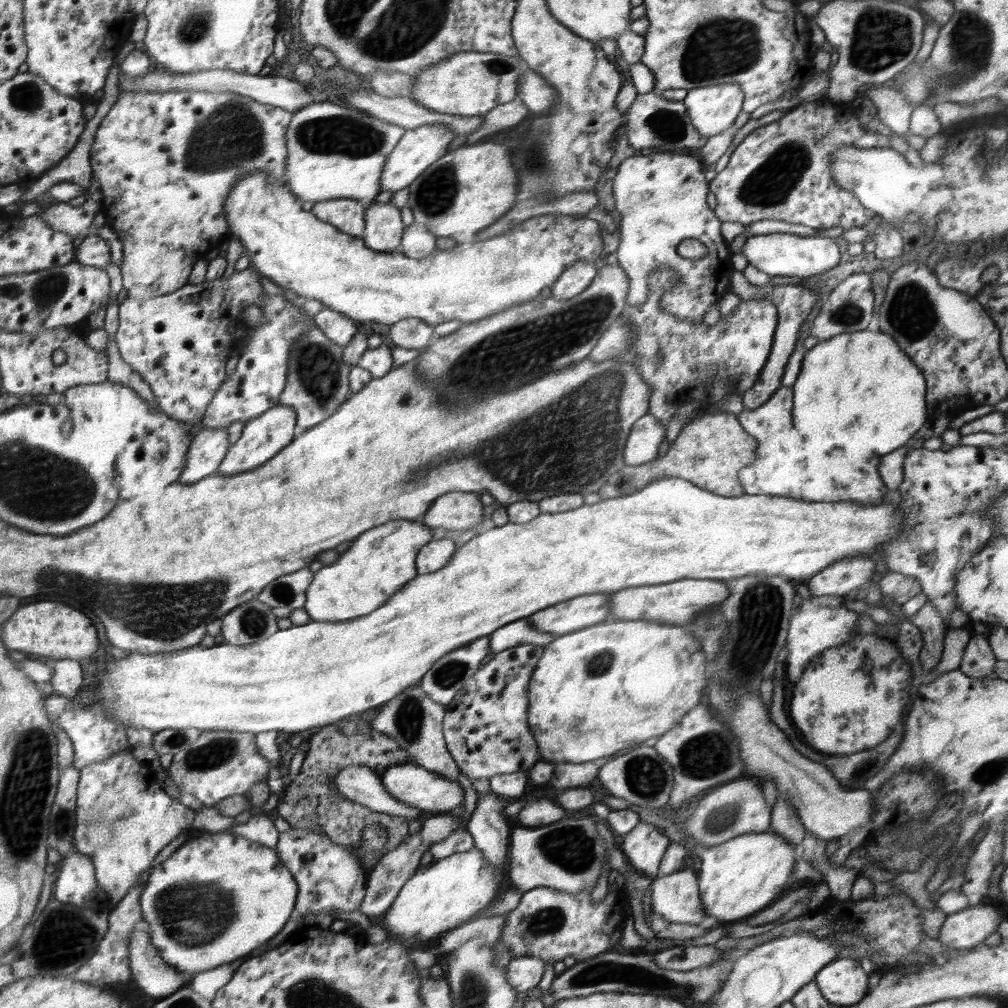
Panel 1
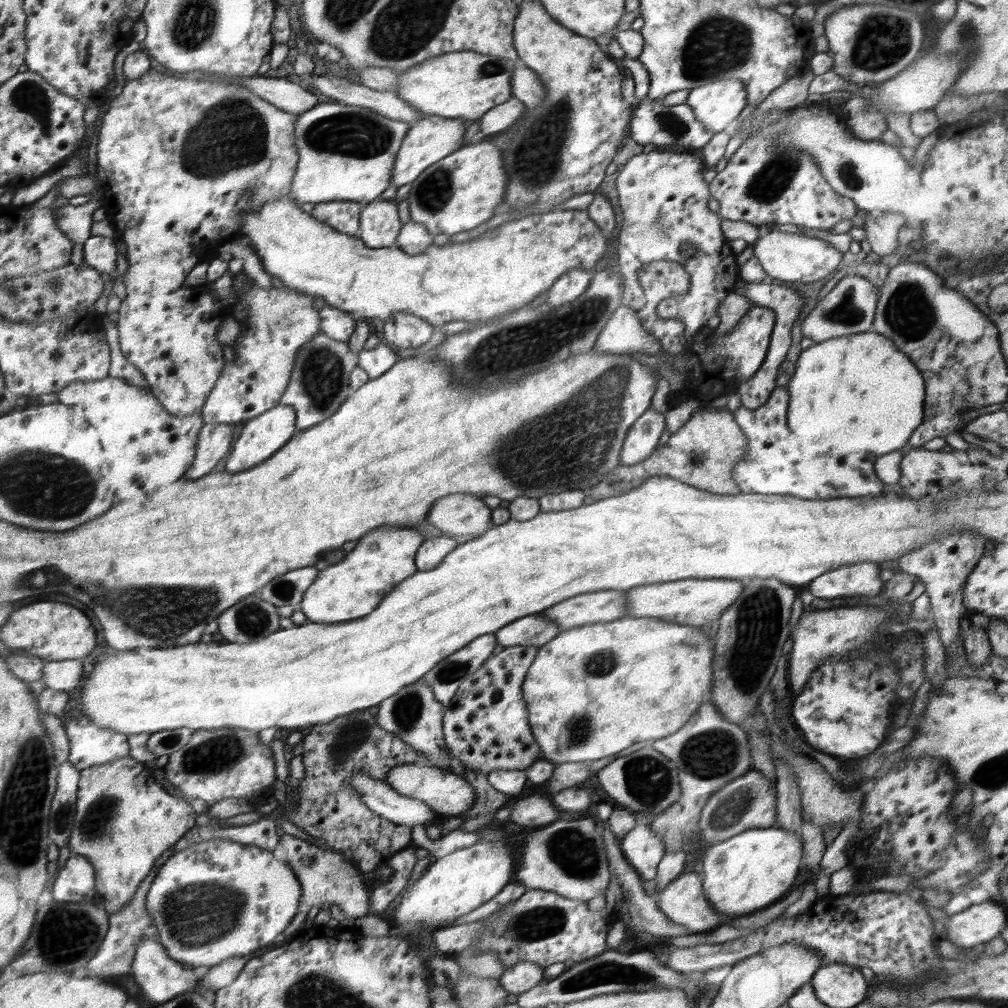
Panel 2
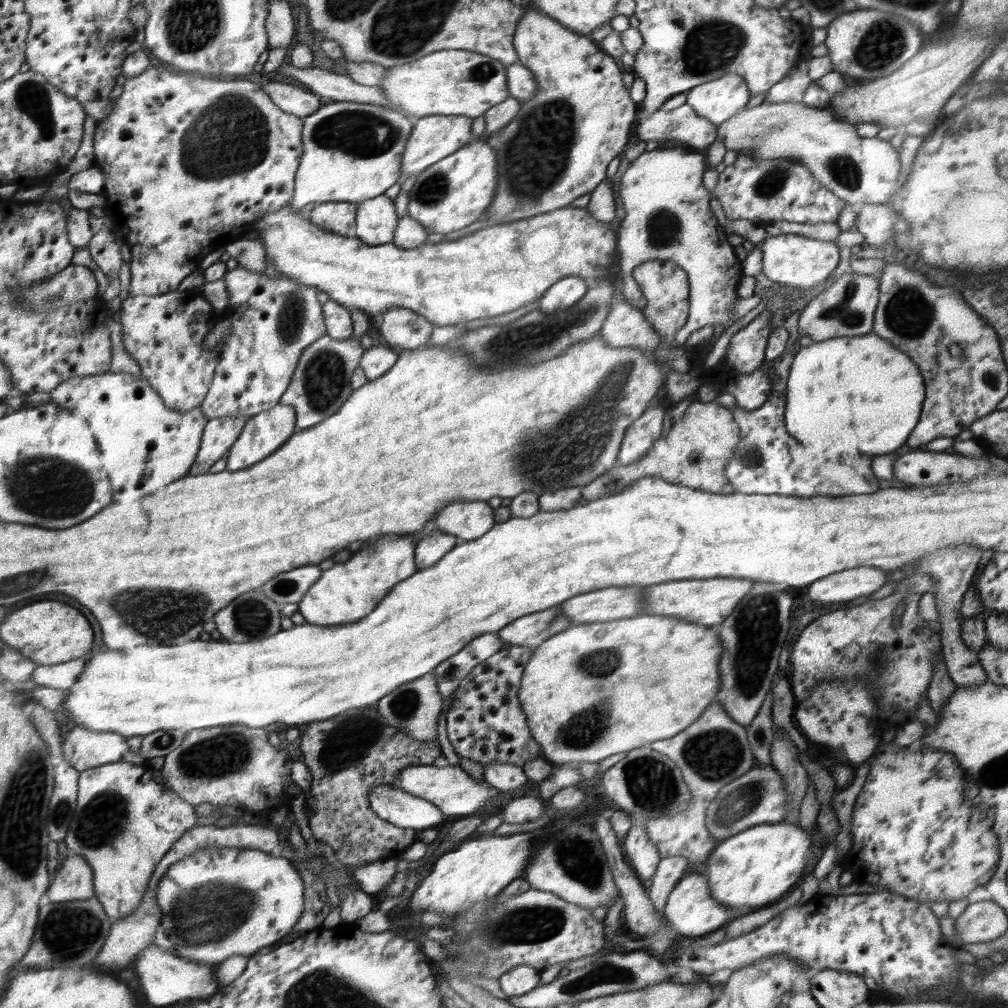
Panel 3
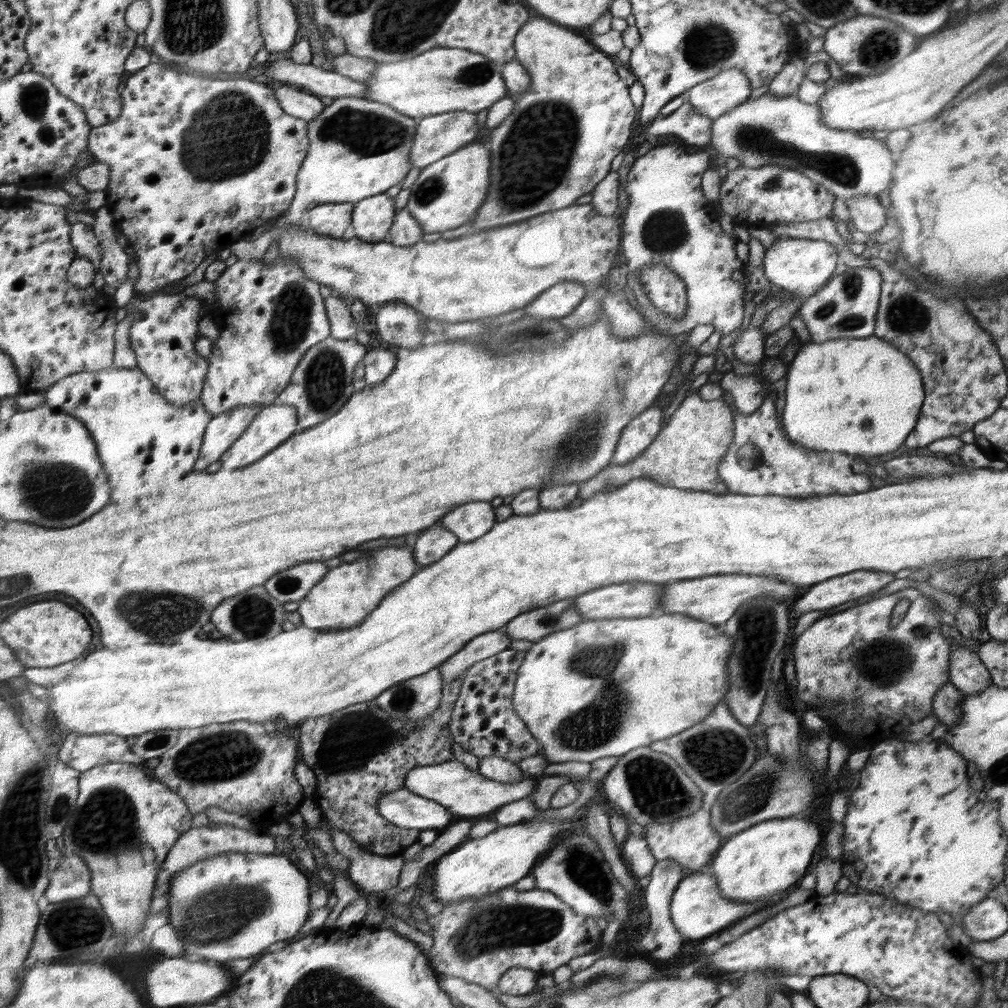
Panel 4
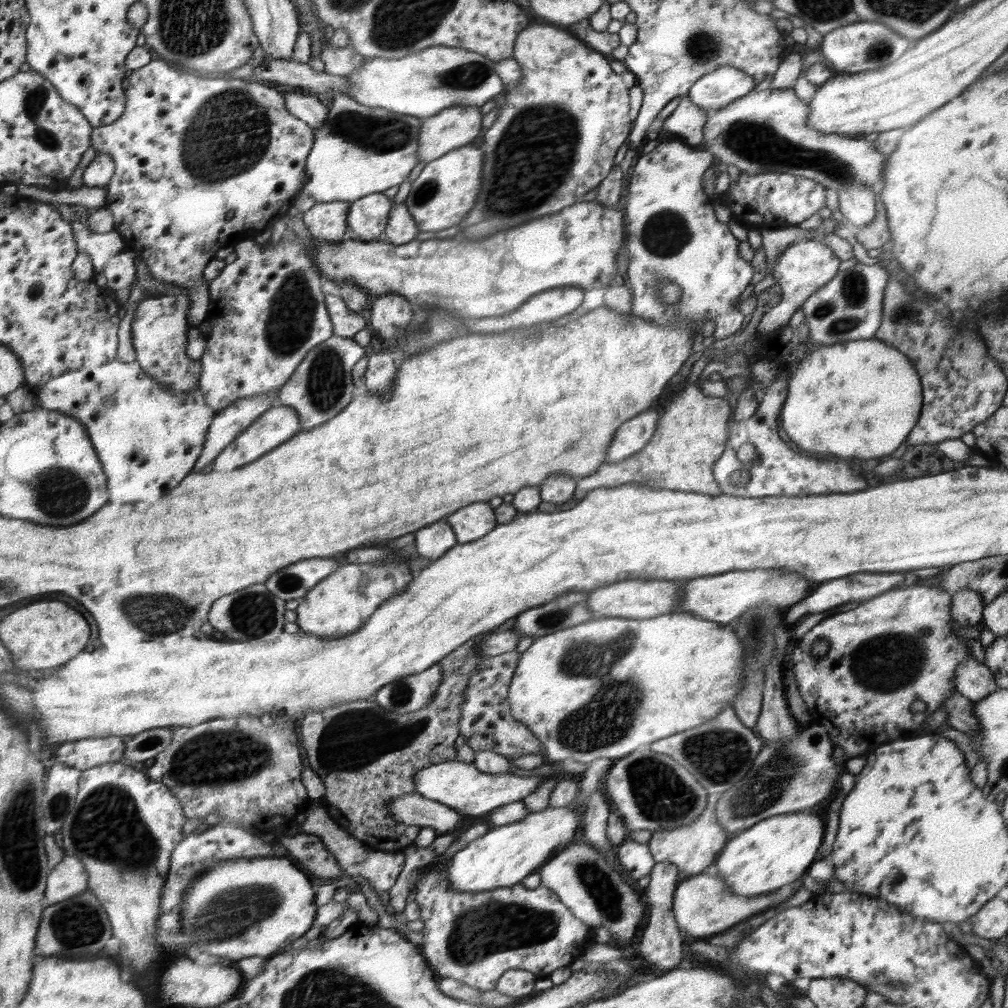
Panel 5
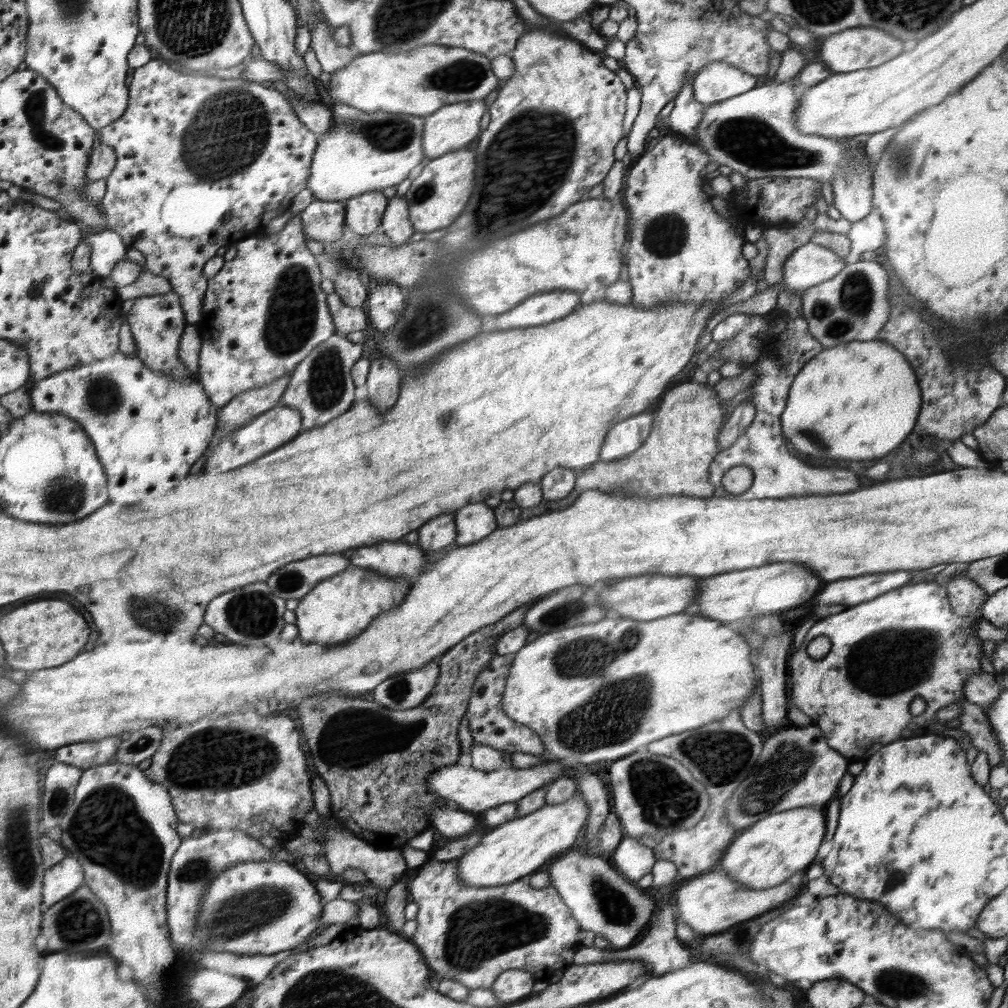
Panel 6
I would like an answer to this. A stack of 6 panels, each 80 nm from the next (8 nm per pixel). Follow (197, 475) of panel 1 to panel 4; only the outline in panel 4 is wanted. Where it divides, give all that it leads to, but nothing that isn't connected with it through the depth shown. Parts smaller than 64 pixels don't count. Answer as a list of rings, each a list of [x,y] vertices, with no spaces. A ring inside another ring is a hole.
[[[248,404],[212,418],[211,422],[207,424],[202,450],[200,450],[199,460],[194,470],[196,472],[206,471],[210,464],[219,460],[222,453],[226,452],[226,449],[240,438],[262,408],[264,406],[261,404]]]

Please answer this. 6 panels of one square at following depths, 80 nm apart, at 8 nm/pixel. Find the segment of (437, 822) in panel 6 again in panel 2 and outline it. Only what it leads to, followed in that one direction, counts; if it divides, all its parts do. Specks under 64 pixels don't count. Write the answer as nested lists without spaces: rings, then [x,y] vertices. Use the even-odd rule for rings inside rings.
[[[356,773],[350,780],[352,789],[358,797],[363,798],[364,805],[383,820],[394,824],[404,824],[410,828],[416,824],[428,826],[442,818],[422,800],[402,796],[383,780]]]

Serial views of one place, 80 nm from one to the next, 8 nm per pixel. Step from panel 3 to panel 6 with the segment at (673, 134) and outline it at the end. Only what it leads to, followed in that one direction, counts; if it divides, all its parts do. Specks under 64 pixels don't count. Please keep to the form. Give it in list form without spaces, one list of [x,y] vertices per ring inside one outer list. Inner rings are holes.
[[[687,78],[687,83],[680,89],[666,124],[683,139],[697,142],[697,126],[704,116],[706,106],[694,100],[692,81],[693,78]]]

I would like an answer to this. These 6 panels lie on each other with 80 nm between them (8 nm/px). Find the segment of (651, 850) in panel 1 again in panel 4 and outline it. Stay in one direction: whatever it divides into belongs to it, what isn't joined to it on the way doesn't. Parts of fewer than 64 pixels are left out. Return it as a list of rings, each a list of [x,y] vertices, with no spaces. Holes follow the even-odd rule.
[[[629,834],[620,847],[623,863],[633,876],[637,879],[649,876],[657,860],[650,852],[646,837]]]

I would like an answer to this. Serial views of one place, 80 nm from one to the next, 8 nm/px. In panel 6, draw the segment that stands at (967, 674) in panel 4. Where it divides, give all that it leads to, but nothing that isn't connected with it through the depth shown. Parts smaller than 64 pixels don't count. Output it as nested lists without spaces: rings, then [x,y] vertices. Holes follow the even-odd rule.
[[[985,671],[971,674],[965,680],[962,690],[966,700],[982,708],[988,708],[1003,691],[993,674]]]

